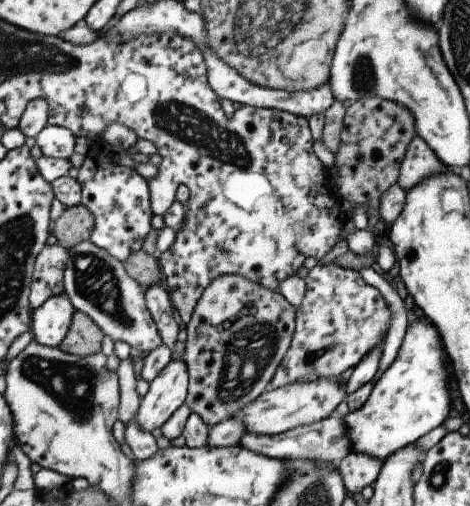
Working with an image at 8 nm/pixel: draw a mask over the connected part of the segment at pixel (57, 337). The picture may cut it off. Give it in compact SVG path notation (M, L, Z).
M65 293L47 299L37 310L32 310L30 333L34 341L40 345L58 347L67 336L74 311Z

